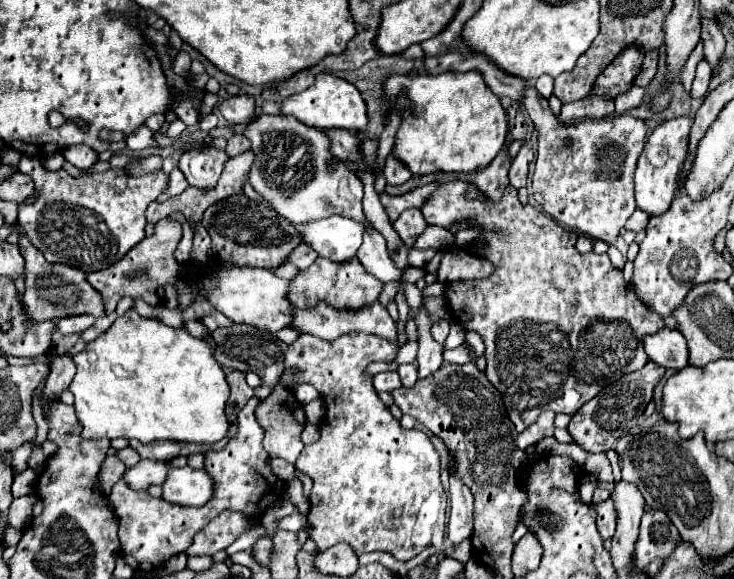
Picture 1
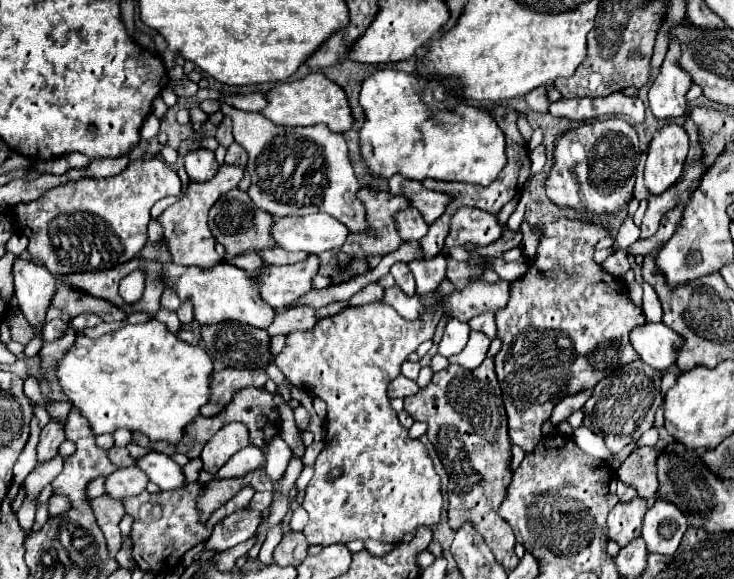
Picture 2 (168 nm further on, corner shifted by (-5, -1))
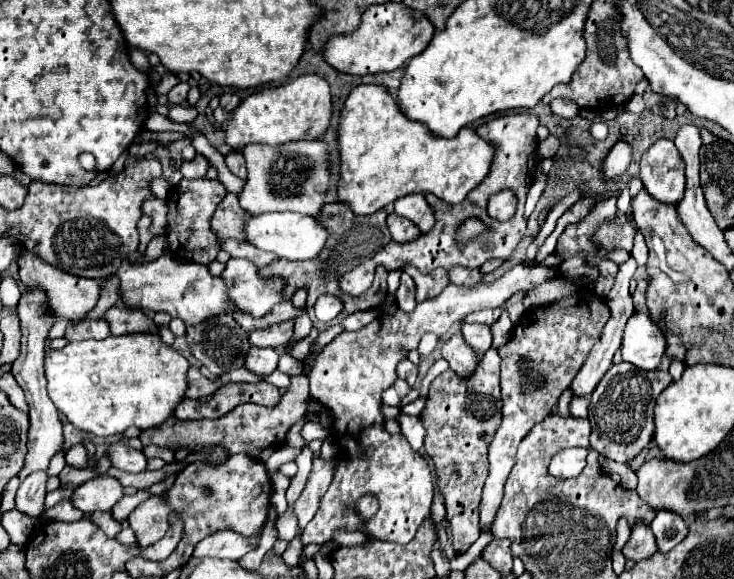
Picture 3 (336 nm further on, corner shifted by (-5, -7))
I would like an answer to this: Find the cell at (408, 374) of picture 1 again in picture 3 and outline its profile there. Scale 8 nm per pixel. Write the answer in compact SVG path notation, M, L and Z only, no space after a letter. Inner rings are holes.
M403 358L399 364L397 364L397 376L403 378L409 386L415 384L415 378L417 378L417 366L413 362L409 362L407 358Z

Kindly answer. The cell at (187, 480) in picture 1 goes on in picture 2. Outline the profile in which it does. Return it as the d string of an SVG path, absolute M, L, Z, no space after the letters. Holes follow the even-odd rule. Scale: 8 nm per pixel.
M149 452L139 462L139 468L149 472L149 480L155 482L161 490L179 490L185 486L185 474L177 462L159 452Z

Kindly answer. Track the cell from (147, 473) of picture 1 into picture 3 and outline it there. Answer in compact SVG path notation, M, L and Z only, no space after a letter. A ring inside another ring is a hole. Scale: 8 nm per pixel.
M103 474L77 486L73 490L71 502L81 512L97 512L97 510L105 512L111 510L111 506L119 502L121 496L123 496L123 486L115 478Z

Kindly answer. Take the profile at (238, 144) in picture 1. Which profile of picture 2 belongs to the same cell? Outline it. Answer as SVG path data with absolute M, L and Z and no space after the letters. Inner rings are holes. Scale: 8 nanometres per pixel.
M233 142L233 144L227 148L225 162L227 162L227 164L239 164L239 166L245 166L245 164L247 164L247 152L245 152L245 148L241 148L239 144Z

